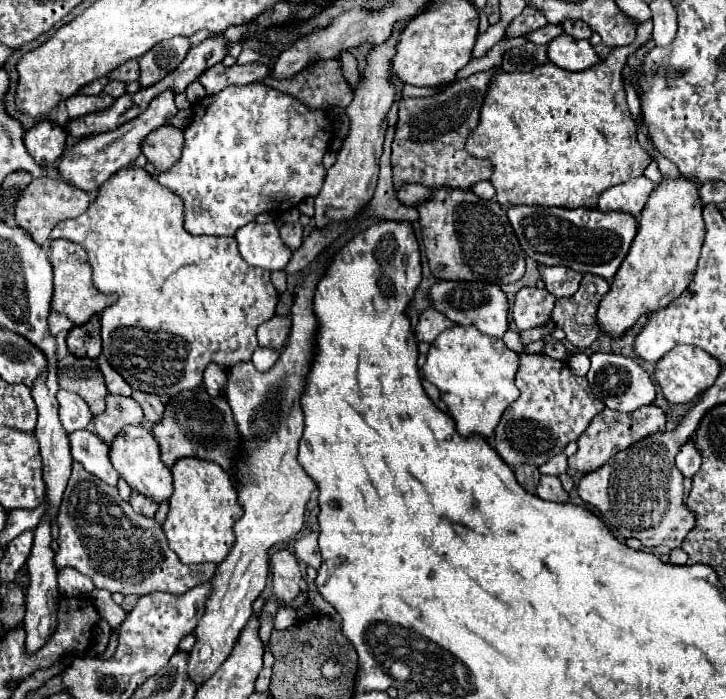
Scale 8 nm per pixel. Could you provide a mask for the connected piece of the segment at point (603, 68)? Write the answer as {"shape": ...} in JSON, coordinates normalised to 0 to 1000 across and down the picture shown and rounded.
{"shape":[[[888,31],[877,40],[877,54],[875,60],[869,60],[866,66],[858,66],[858,69],[844,69],[842,77],[828,86],[825,92],[820,92],[817,97],[809,97],[806,103],[781,103],[775,97],[767,97],[764,92],[759,89],[751,89],[740,97],[734,97],[731,103],[682,103],[679,112],[676,112],[676,120],[671,126],[671,137],[668,137],[668,146],[663,152],[663,172],[657,177],[657,183],[646,192],[643,197],[643,215],[657,223],[657,226],[668,226],[679,235],[679,252],[674,255],[674,260],[682,266],[682,289],[690,292],[693,298],[704,298],[704,295],[712,295],[712,292],[726,292],[726,295],[773,295],[773,298],[822,298],[820,289],[825,283],[825,278],[842,266],[850,266],[850,263],[858,263],[869,255],[877,255],[877,252],[886,252],[886,243],[897,235],[897,223],[891,220],[891,215],[880,206],[877,200],[877,183],[875,183],[875,175],[866,163],[866,155],[864,155],[864,143],[861,143],[861,126],[858,126],[858,112],[855,112],[855,100],[864,89],[864,83],[875,74],[875,69],[883,69],[894,52],[897,52],[897,43],[899,43],[899,31]]]}

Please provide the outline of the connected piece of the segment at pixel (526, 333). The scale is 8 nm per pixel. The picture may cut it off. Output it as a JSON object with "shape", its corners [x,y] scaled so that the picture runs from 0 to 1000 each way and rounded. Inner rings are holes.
{"shape":[[[756,461],[753,466],[748,466],[748,472],[720,472],[720,475],[715,475],[715,481],[718,481],[720,492],[729,492],[729,489],[745,486],[748,481],[759,478],[759,472],[762,472],[762,461]]]}

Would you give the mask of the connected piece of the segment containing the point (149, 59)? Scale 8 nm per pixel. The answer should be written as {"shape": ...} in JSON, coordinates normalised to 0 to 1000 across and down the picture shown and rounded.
{"shape":[[[236,54],[230,60],[219,60],[213,72],[197,77],[197,83],[191,83],[194,126],[211,123],[219,114],[225,114],[233,103],[238,103],[252,89],[260,69],[260,54]]]}

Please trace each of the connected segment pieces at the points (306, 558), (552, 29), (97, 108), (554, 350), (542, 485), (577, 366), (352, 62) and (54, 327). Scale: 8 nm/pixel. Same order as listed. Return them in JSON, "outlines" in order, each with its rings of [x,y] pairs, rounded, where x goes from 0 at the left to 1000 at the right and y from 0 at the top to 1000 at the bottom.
{"outlines":[[[[428,761],[423,767],[415,767],[406,778],[406,795],[417,801],[423,810],[431,810],[434,815],[442,810],[442,793],[437,784],[437,761]]],[[[753,34],[753,37],[748,37],[748,40],[737,43],[737,46],[723,49],[723,54],[726,54],[729,60],[734,60],[734,63],[756,63],[756,60],[759,60],[762,54],[767,54],[773,46],[775,46],[775,43],[773,43],[770,37]]],[[[103,134],[98,140],[90,143],[92,149],[92,160],[95,160],[95,172],[128,163],[128,160],[139,160],[145,155],[150,155],[158,143],[147,134],[134,134],[134,137],[114,137],[114,134]]],[[[756,486],[756,489],[751,489],[748,506],[751,506],[751,509],[759,509],[759,512],[764,512],[764,515],[781,515],[781,509],[784,509],[781,498],[778,498],[770,486]]],[[[745,681],[745,690],[742,690],[737,707],[742,712],[759,715],[759,718],[781,718],[781,712],[784,712],[784,707],[775,701],[767,681]]],[[[795,504],[784,512],[784,526],[792,538],[806,538],[811,529],[811,509],[806,504]]],[[[483,74],[470,77],[470,100],[472,100],[472,109],[481,117],[483,129],[489,129],[494,123],[494,117],[497,117],[497,103],[494,103],[492,86],[489,86],[489,80]]],[[[73,446],[70,452],[67,452],[67,466],[70,466],[70,478],[81,478],[81,475],[87,475],[87,472],[98,472],[103,464],[90,452],[90,449],[84,449],[84,446]]]]}

